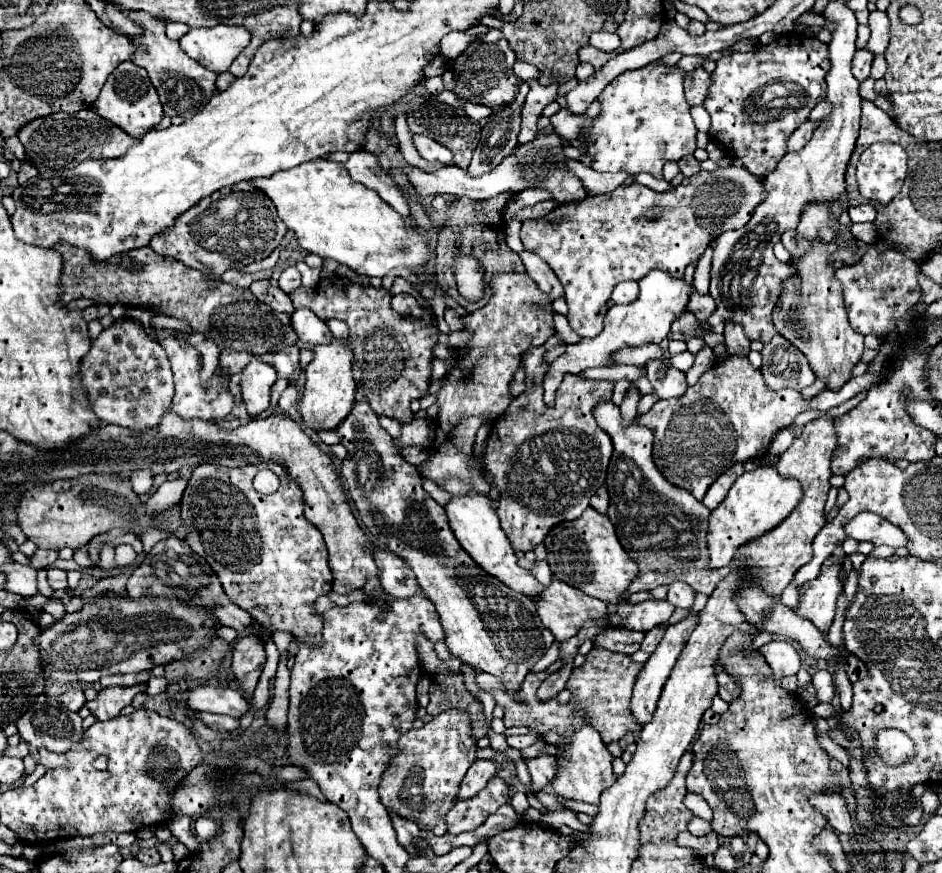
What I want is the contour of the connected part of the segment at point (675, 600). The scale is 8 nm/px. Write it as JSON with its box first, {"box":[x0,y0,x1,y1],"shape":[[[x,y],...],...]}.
{"box":[667,581,695,609],"shape":[[[675,581],[675,583],[667,585],[667,601],[673,603],[675,607],[683,607],[683,609],[691,607],[693,597],[695,597],[695,591],[691,589],[691,585],[687,585],[683,581]]]}

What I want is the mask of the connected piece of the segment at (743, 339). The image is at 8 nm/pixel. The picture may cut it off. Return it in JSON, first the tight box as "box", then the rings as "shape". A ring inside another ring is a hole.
{"box":[725,319,749,355],"shape":[[[727,319],[725,321],[725,345],[727,345],[727,353],[731,355],[749,355],[749,339],[747,339],[747,335],[745,335],[745,331],[743,331],[743,325],[739,325],[739,323],[735,323],[735,321],[731,321],[731,319]]]}

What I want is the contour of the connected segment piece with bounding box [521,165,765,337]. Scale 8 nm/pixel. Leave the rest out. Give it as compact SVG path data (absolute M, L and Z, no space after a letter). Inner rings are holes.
M737 165L717 167L711 173L699 171L691 177L685 177L681 185L665 193L657 193L639 183L631 183L619 185L615 191L605 195L587 195L587 199L579 203L559 205L555 211L541 219L525 219L521 227L521 241L525 249L545 259L547 265L555 271L555 275L561 279L565 289L565 301L569 305L567 321L571 329L581 337L595 337L603 329L607 301L611 299L611 291L617 283L627 279L639 281L651 269L663 269L669 271L673 277L683 277L685 267L691 261L699 259L705 247L715 237L719 237L723 231L743 227L751 219L755 207L763 201L763 197L765 189L761 177L755 177L753 173ZM653 205L661 205L663 215L657 221L643 219L643 211Z

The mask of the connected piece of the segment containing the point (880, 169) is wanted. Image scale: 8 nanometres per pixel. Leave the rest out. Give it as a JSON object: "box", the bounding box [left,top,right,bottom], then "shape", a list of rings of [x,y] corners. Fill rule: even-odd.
{"box":[857,143,907,203],"shape":[[[875,143],[861,153],[857,163],[857,183],[859,191],[873,201],[888,203],[903,187],[907,175],[907,153],[897,143]]]}

